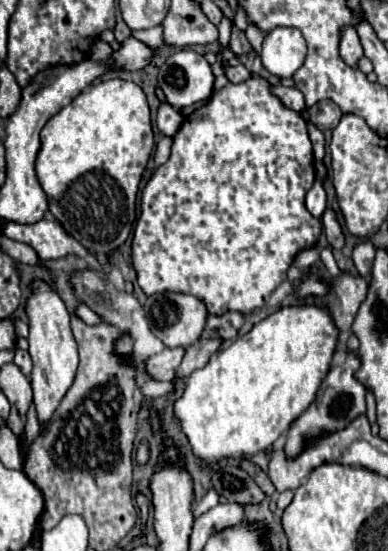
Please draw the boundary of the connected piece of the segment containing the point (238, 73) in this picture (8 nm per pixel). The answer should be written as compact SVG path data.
M236 64L236 66L230 66L226 72L226 78L232 82L232 84L238 84L238 82L244 82L250 78L250 72L242 66L242 64Z

